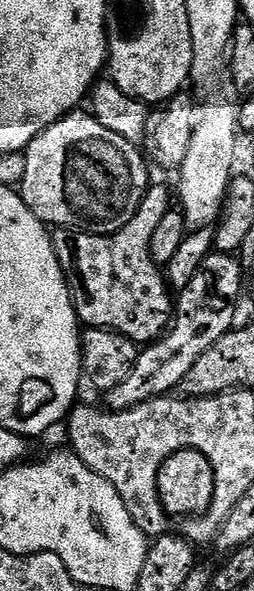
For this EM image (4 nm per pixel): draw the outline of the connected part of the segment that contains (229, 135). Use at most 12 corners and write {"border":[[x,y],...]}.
{"border":[[238,107],[199,108],[178,207],[189,228],[221,218],[234,178]]}

